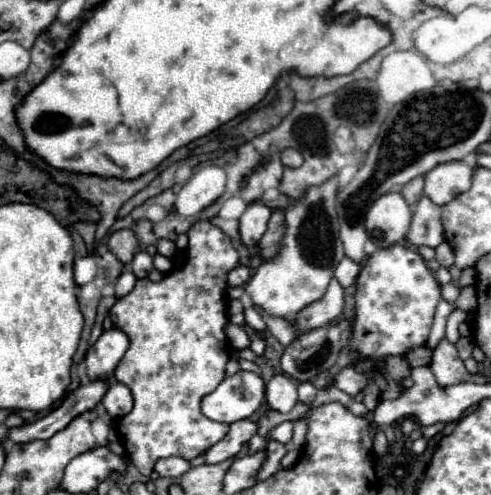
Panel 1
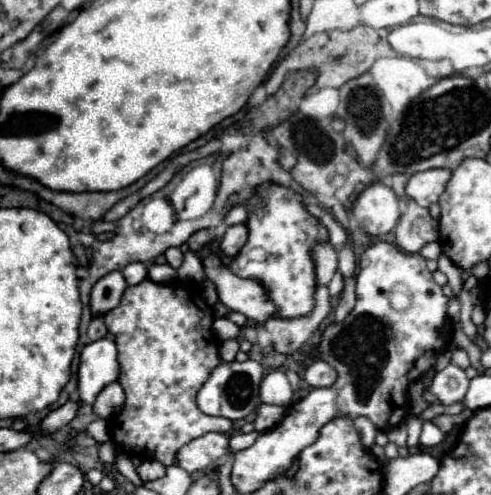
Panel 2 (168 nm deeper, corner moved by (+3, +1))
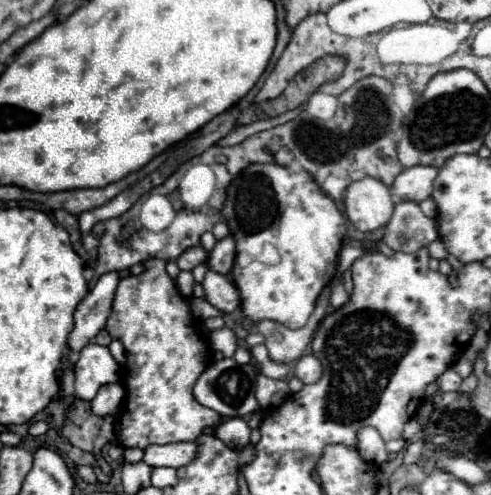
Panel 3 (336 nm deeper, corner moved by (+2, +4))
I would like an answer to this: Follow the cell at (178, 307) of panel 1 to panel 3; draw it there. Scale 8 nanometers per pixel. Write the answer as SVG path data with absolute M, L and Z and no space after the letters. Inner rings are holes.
M148 259L144 263L144 273L130 275L120 281L116 289L116 297L112 303L112 313L106 321L106 329L112 339L122 341L126 349L124 363L124 387L128 391L124 411L118 417L118 443L128 447L148 447L148 445L166 445L174 441L194 441L208 427L218 427L222 423L222 415L200 405L194 395L194 383L210 365L212 345L206 333L200 329L200 321L194 319L188 301L178 293L174 281L166 273L166 263L162 259Z

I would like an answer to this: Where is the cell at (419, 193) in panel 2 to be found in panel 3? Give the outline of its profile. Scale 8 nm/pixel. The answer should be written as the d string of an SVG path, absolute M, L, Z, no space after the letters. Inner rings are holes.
M416 165L410 169L404 169L392 189L396 195L400 195L404 201L414 201L414 203L422 203L424 199L428 199L432 195L432 185L434 179L438 175L438 167L424 167L424 165Z

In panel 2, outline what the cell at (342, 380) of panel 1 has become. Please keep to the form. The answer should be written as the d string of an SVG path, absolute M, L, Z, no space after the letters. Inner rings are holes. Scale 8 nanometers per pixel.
M311 360L309 366L305 368L303 380L311 386L311 388L325 388L331 386L337 378L337 372L323 360Z

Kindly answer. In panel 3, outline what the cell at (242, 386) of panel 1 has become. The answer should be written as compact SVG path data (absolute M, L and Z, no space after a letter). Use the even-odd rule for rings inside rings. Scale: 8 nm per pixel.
M220 359L206 367L206 371L198 377L194 385L194 397L208 409L214 409L222 417L246 417L250 413L260 411L260 403L254 397L256 389L256 375L258 371L248 365L238 365L234 359Z

